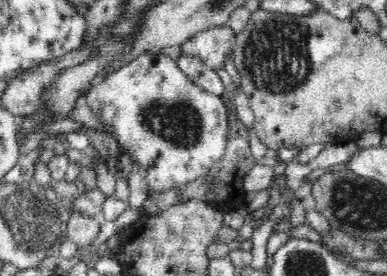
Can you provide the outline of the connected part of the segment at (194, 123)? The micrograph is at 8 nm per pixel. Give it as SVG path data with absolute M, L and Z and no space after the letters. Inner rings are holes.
M161 51L141 54L139 57L133 59L133 61L127 62L122 67L119 67L119 69L111 72L102 82L99 82L99 85L95 85L87 93L86 98L87 105L91 107L93 113L100 119L101 125L111 127L112 137L117 141L120 151L127 150L128 155L132 157L132 161L147 172L145 173L145 177L147 178L149 189L153 190L153 192L169 192L170 189L196 182L199 178L203 178L209 170L212 170L212 167L217 164L217 161L225 153L227 145L227 108L225 107L225 102L220 96L213 95L197 86L184 71L179 69L177 60L163 54Z

